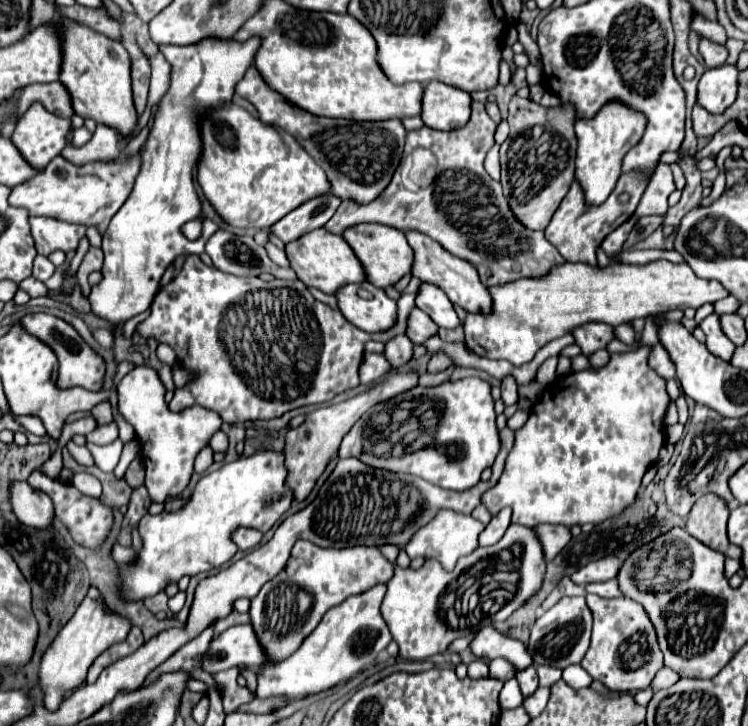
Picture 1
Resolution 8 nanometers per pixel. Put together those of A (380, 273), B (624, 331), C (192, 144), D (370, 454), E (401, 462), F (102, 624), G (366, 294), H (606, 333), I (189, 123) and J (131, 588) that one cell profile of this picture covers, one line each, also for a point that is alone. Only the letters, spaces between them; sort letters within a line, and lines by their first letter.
A
B
C I
D E
F
G
H
J

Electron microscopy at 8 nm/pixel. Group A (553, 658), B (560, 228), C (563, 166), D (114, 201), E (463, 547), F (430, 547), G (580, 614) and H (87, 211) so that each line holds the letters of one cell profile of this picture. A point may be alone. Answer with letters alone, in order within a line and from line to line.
A G
B
C
D H
E F

